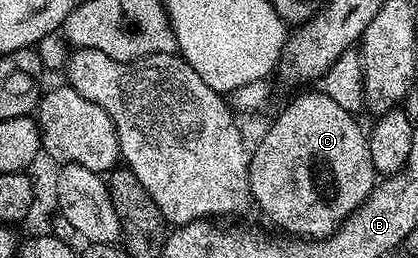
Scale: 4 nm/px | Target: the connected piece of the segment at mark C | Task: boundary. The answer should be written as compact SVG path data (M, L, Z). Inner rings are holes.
M315 88L310 94L299 95L270 124L261 143L252 147L249 160L249 192L252 201L275 225L282 226L289 236L300 236L305 240L326 238L365 203L373 190L375 171L369 139L355 119L352 113L339 107L330 96Z

